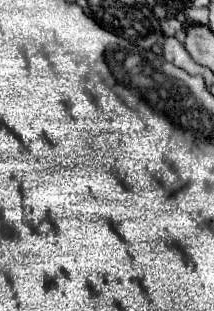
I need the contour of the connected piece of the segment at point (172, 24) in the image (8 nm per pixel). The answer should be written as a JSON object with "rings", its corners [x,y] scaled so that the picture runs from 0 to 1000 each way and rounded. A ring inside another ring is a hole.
{"rings":[[[780,55],[748,77],[757,103],[780,116],[813,116],[860,84],[822,55]]]}

